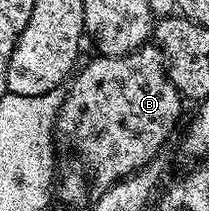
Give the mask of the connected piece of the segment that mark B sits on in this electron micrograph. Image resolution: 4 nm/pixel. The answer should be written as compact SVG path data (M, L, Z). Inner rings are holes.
M145 45L128 55L95 58L71 76L56 115L55 134L72 146L85 167L91 190L99 193L142 169L163 152L160 150L164 142L180 119L182 96L168 80L164 55L155 45Z

